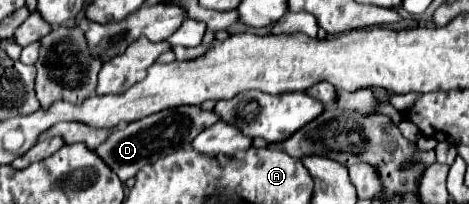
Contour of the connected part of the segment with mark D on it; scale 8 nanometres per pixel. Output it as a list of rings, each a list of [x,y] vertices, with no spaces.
[[[180,106],[176,110],[160,110],[160,114],[150,114],[140,122],[128,122],[112,130],[108,140],[96,148],[96,154],[120,176],[122,182],[136,176],[138,170],[146,164],[156,162],[158,158],[176,152],[178,148],[188,148],[190,142],[206,128],[218,122],[220,118],[214,112],[204,112],[198,106]]]

